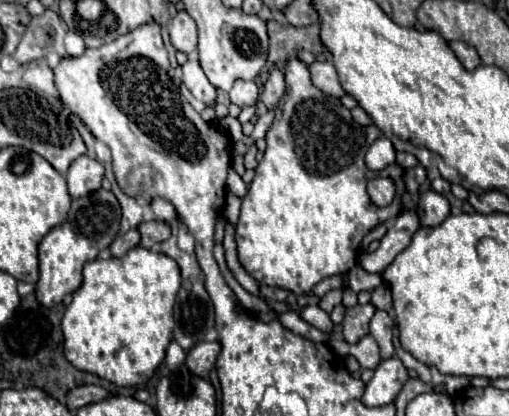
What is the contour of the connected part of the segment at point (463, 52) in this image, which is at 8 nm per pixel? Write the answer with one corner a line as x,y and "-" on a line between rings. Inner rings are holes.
456,41
456,43
450,43
450,49
454,51
454,55
460,59
460,63
466,69
476,69
480,65
480,57
472,45
468,45
464,41

